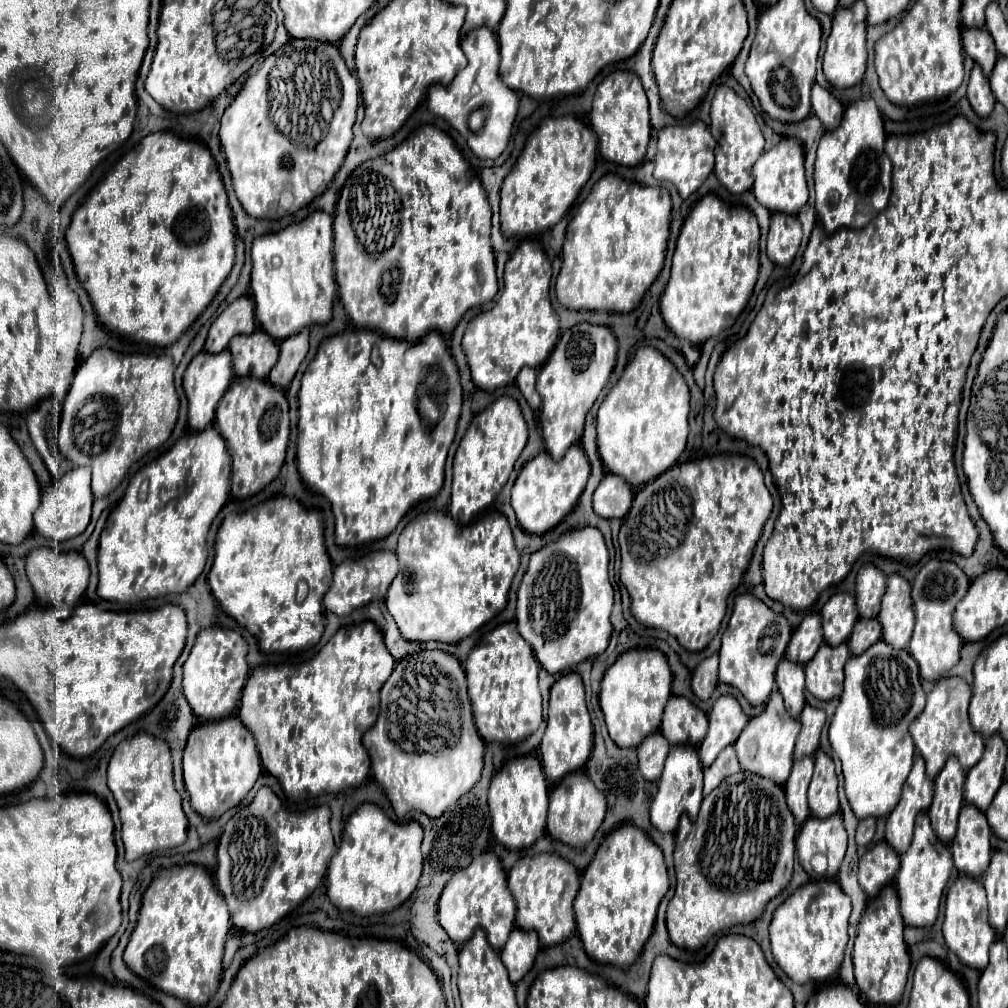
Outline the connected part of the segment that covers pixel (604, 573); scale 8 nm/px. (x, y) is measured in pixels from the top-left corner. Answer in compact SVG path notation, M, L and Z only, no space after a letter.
M582 527L562 533L556 541L544 545L530 555L530 567L518 587L516 623L520 635L532 645L536 659L548 673L558 673L588 657L604 653L612 633L610 613L614 603L614 589L608 575L610 553L602 533L596 527Z

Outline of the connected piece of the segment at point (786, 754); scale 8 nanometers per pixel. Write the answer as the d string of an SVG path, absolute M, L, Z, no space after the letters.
M774 689L764 711L748 721L748 725L740 733L738 741L734 743L734 749L738 753L738 761L742 763L742 767L746 771L768 777L774 783L782 785L782 783L786 783L790 769L792 769L794 745L796 745L798 733L800 733L800 723L788 715L788 711L784 709L784 703L782 703L782 695L778 693L778 689Z

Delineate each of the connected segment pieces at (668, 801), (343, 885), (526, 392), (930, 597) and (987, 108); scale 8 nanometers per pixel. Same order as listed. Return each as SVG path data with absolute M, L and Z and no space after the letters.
M676 745L670 749L662 777L658 781L658 793L652 801L652 823L660 831L676 831L678 819L682 813L686 813L692 821L698 815L702 803L702 763L696 753L696 747L692 745Z
M374 803L360 805L350 819L346 821L342 843L328 865L328 897L330 901L342 909L352 911L356 915L374 915L374 913L388 913L402 905L412 891L418 885L420 873L422 873L422 855L420 855L420 843L422 843L422 827L418 821L408 823L396 823L388 819L388 815L382 811L382 807Z
M524 367L524 371L520 371L520 375L516 377L516 383L518 383L522 395L526 397L528 405L532 409L538 409L540 407L540 395L536 391L536 369Z
M930 559L916 575L912 583L912 599L916 609L916 627L910 639L910 655L920 665L920 675L926 681L938 681L946 677L958 663L964 639L954 627L954 611L960 599L968 593L970 579L966 573L952 561Z
M974 65L972 73L970 73L968 101L980 117L988 117L994 103L996 103L996 99L992 95L992 89L990 89L990 83L988 83L988 77L980 71L980 65Z

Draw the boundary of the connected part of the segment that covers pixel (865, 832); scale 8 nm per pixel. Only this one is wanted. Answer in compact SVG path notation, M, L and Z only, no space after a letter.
M864 819L858 823L858 829L856 829L856 845L858 847L864 847L872 841L874 837L874 829L876 829L876 821L874 819Z

